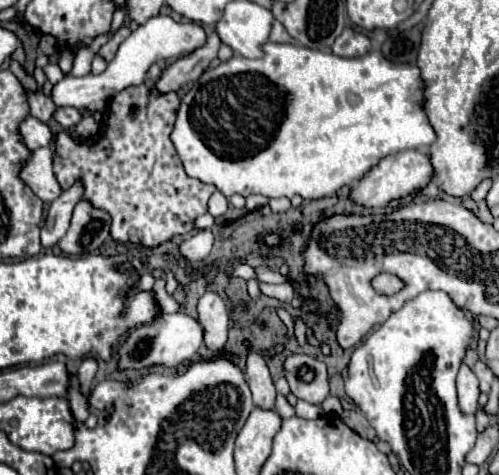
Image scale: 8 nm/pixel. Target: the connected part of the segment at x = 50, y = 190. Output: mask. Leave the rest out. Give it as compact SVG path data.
M34 150L20 168L20 180L30 186L30 190L44 202L52 202L62 194L58 180L52 172L52 150Z

